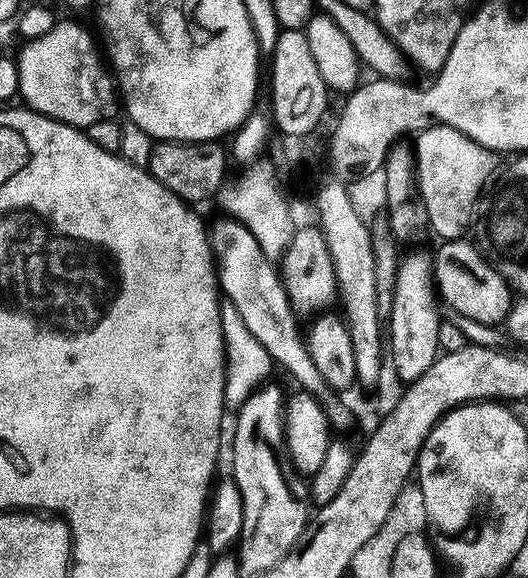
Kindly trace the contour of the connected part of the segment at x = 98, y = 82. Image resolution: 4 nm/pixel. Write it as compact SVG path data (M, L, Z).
M61 19L52 27L50 33L30 39L23 46L25 47L16 60L16 65L20 69L19 95L22 100L25 99L24 104L30 110L51 116L61 123L78 129L87 129L95 121L114 119L118 116L119 95L114 78L108 71L102 54L100 57L95 41L87 28L75 21Z

